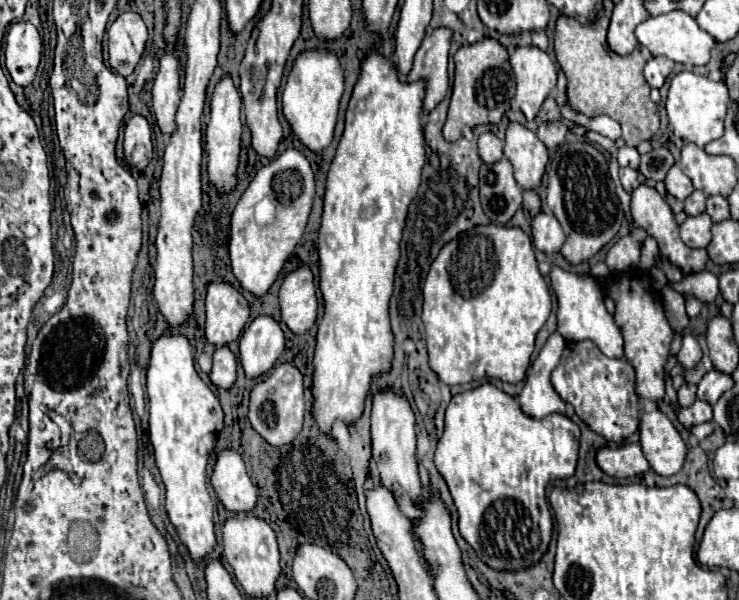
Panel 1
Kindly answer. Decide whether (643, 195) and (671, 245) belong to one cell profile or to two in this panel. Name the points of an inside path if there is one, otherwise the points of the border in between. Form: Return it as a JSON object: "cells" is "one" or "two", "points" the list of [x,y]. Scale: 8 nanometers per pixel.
{"cells":"one","points":[[646,205]]}

